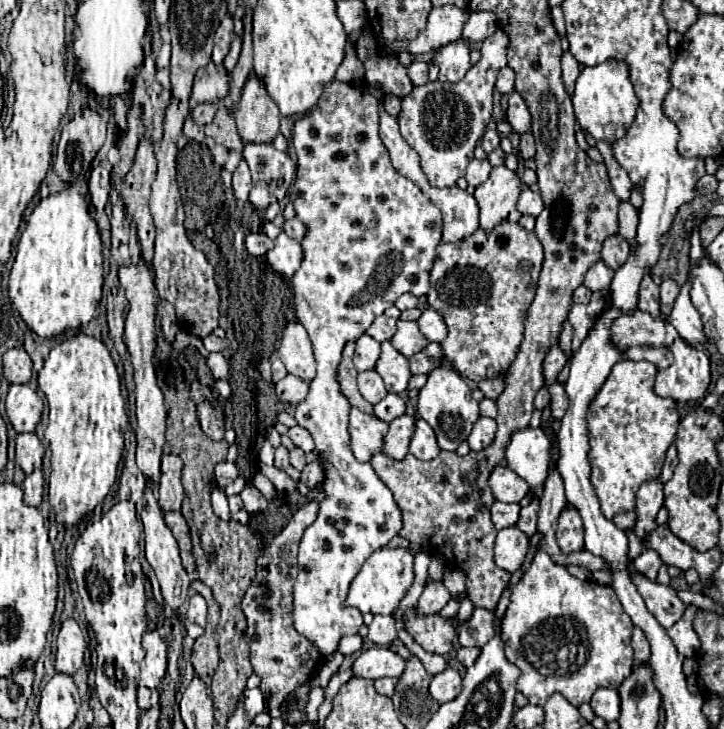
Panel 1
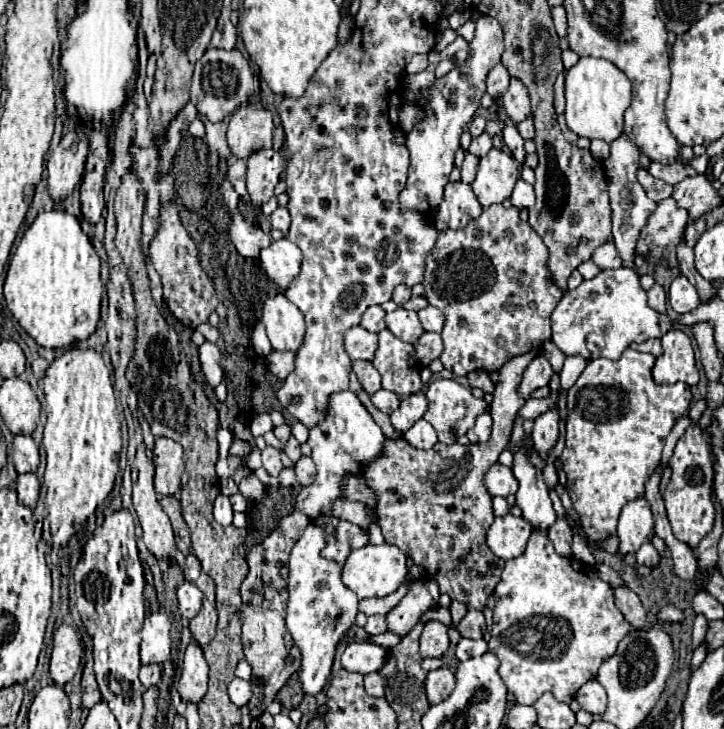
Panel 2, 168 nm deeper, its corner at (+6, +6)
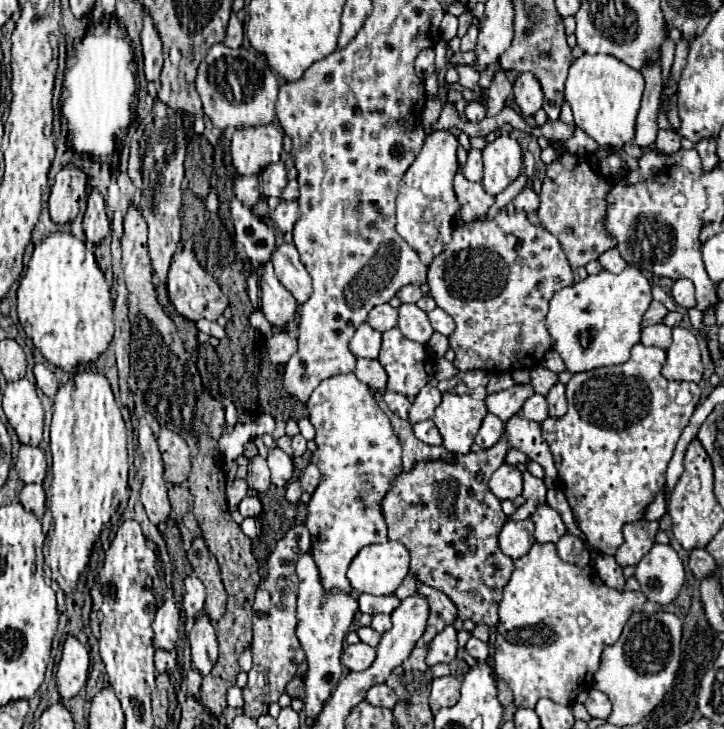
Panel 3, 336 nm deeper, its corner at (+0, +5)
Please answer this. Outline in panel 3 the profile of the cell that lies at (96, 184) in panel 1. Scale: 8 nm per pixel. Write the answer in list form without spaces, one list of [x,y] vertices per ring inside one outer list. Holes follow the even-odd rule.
[[[93,188],[89,194],[85,216],[83,216],[85,236],[87,236],[87,240],[91,240],[91,244],[99,244],[105,238],[107,228],[111,230],[111,222],[105,214],[105,200],[103,200],[101,192],[97,188]]]

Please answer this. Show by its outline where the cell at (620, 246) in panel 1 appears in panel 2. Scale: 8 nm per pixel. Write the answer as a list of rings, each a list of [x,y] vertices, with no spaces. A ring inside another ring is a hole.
[[[607,241],[607,243],[603,243],[601,247],[597,247],[597,249],[593,251],[593,257],[591,257],[591,259],[595,261],[595,265],[597,265],[599,269],[619,269],[621,263],[623,263],[623,261],[619,259],[619,253],[617,253],[613,241]]]

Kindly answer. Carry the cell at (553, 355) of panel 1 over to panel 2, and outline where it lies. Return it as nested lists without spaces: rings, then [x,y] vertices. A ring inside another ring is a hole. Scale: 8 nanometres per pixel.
[[[533,359],[529,363],[529,367],[525,369],[523,379],[519,383],[519,389],[517,389],[519,395],[523,399],[529,399],[535,389],[539,389],[539,387],[549,383],[551,373],[553,373],[553,367],[551,367],[551,363],[547,359]]]

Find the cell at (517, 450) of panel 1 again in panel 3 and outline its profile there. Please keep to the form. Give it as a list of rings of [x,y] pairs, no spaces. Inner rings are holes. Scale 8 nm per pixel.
[[[547,502],[537,506],[537,510],[533,512],[531,520],[535,524],[535,540],[541,542],[541,544],[543,542],[553,542],[555,544],[567,532],[559,512],[553,510]]]

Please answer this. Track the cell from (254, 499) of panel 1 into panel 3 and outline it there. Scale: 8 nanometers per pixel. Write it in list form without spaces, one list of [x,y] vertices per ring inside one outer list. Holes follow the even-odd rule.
[[[255,456],[249,462],[247,484],[255,492],[267,492],[269,490],[269,468],[267,468],[267,460],[263,456]]]

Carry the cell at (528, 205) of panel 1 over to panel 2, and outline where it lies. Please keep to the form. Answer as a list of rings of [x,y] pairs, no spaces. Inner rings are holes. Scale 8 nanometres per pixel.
[[[519,179],[519,183],[515,183],[515,189],[513,189],[513,195],[509,199],[517,209],[523,209],[523,207],[533,207],[535,205],[535,193],[533,193],[533,185],[531,183],[525,183],[523,179]]]

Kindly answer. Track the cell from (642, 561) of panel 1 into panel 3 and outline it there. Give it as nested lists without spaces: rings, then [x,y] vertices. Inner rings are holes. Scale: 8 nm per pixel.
[[[653,544],[653,548],[637,564],[635,578],[639,580],[641,592],[647,600],[669,604],[675,600],[685,582],[685,570],[681,558],[669,544]]]

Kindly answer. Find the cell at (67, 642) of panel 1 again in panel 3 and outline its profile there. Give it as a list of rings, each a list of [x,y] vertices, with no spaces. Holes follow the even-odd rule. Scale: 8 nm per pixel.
[[[67,636],[63,644],[61,662],[57,664],[57,690],[63,700],[73,698],[81,692],[87,682],[87,666],[89,666],[89,652],[87,648],[75,638]]]

